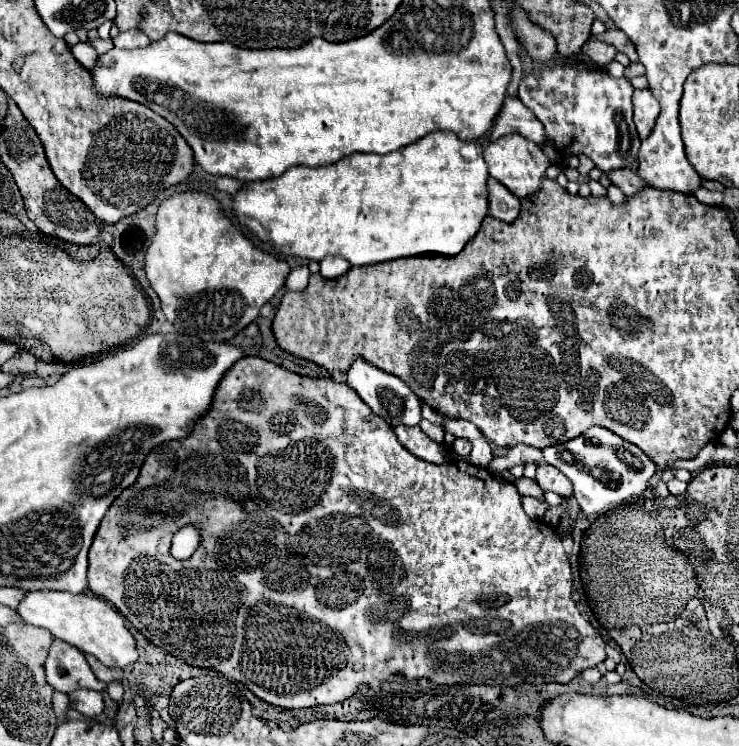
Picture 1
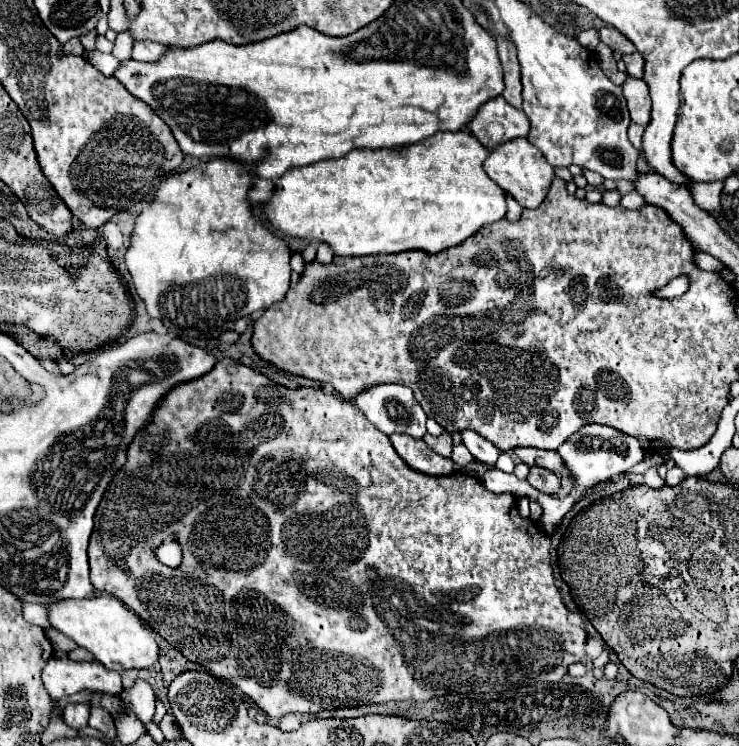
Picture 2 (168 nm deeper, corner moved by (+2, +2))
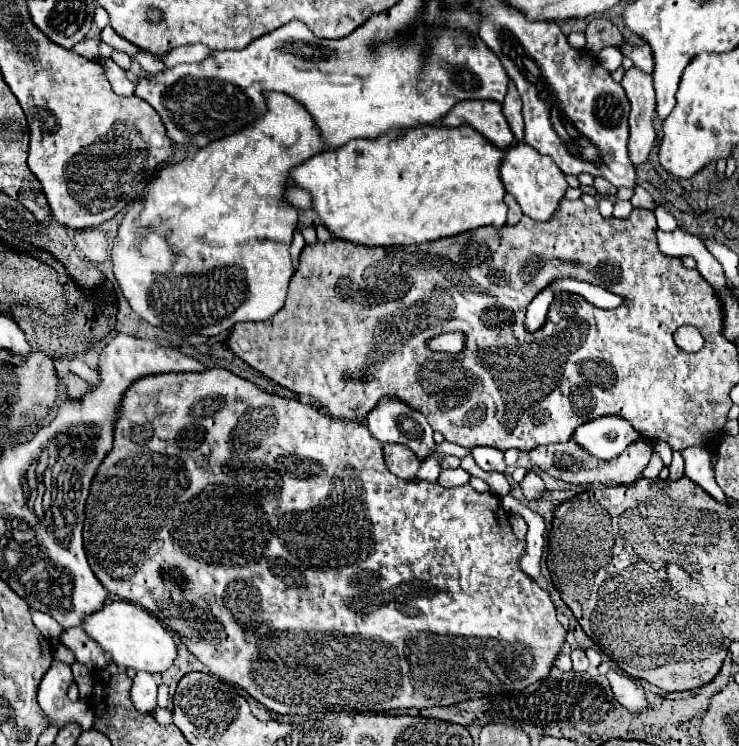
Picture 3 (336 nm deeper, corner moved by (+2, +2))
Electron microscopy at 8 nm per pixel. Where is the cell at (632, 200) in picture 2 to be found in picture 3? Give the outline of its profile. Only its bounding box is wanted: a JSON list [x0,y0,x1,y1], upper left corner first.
[654,206,678,230]

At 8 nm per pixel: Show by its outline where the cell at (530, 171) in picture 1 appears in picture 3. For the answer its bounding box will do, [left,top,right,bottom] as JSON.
[500,144,568,222]

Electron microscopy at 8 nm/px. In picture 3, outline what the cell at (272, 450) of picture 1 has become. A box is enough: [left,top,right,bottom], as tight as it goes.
[84,368,566,714]

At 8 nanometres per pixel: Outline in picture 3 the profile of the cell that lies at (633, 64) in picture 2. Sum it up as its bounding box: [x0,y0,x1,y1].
[622,44,654,74]

